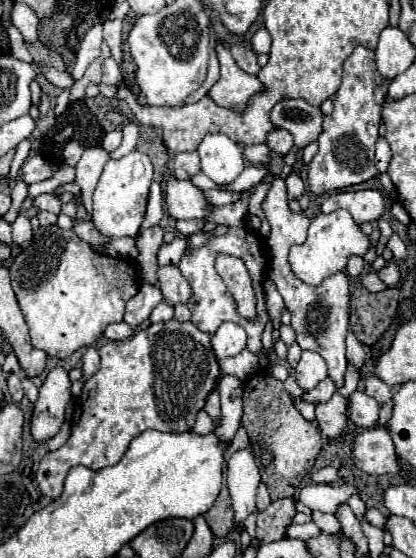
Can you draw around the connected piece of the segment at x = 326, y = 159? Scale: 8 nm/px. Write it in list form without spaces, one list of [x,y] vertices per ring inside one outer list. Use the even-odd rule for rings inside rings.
[[[358,45],[344,61],[342,85],[334,97],[334,111],[324,117],[324,131],[318,139],[318,153],[308,165],[308,185],[314,195],[328,191],[340,191],[364,181],[376,178],[392,203],[396,203],[396,189],[387,173],[379,173],[374,167],[374,143],[380,127],[380,105],[388,93],[392,79],[378,73],[374,63],[374,51]]]

